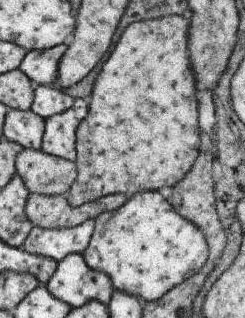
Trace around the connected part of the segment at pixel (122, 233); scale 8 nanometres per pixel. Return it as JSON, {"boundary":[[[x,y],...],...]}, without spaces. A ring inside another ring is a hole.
{"boundary":[[[145,191],[133,195],[121,209],[96,218],[93,236],[82,257],[89,269],[101,271],[111,279],[114,291],[154,302],[197,273],[208,255],[208,243],[201,229],[177,213],[161,193]]]}

